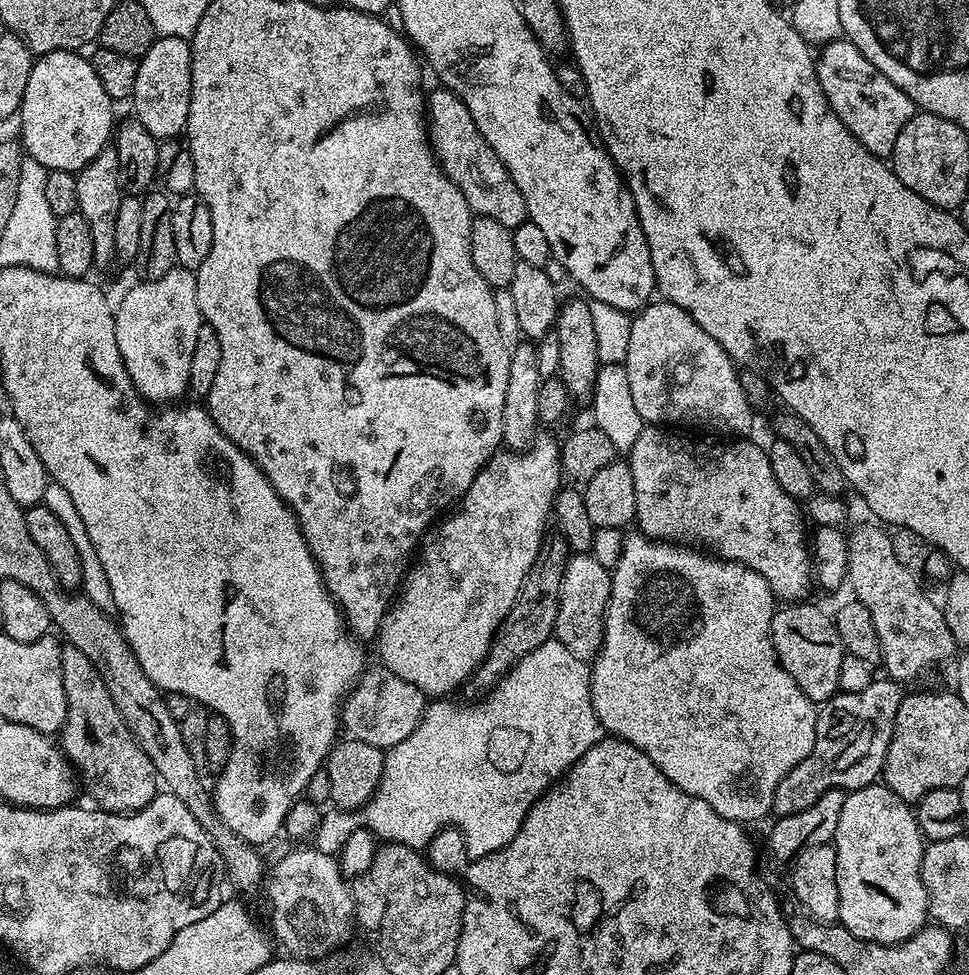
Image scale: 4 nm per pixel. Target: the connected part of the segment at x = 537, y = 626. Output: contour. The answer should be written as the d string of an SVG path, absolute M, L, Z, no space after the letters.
M563 538L555 539L547 541L540 559L532 567L530 574L526 574L522 590L514 606L510 606L510 614L506 614L506 618L498 626L496 635L492 637L492 645L486 658L476 667L472 679L467 681L466 689L468 688L469 694L472 695L469 697L476 698L491 692L500 678L506 675L523 656L530 654L530 650L538 650L542 642L553 639L556 631L560 587L570 555L568 541Z

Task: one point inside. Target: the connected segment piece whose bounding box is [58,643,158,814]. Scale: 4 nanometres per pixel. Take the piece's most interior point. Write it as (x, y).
(109, 764)

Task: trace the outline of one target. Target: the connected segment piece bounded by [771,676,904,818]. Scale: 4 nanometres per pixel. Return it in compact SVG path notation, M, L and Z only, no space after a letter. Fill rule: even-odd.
M882 676L873 679L864 690L838 692L825 701L817 711L814 746L778 784L771 813L778 818L796 814L818 802L830 789L849 792L875 783L883 773L885 754L904 697L902 688L899 681Z

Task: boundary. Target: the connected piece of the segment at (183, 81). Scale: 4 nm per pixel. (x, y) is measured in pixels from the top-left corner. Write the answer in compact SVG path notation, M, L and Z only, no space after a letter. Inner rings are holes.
M173 36L157 37L150 50L137 61L137 81L130 97L134 106L133 117L142 122L157 140L175 139L187 127L190 86L192 85L192 49L188 40Z

